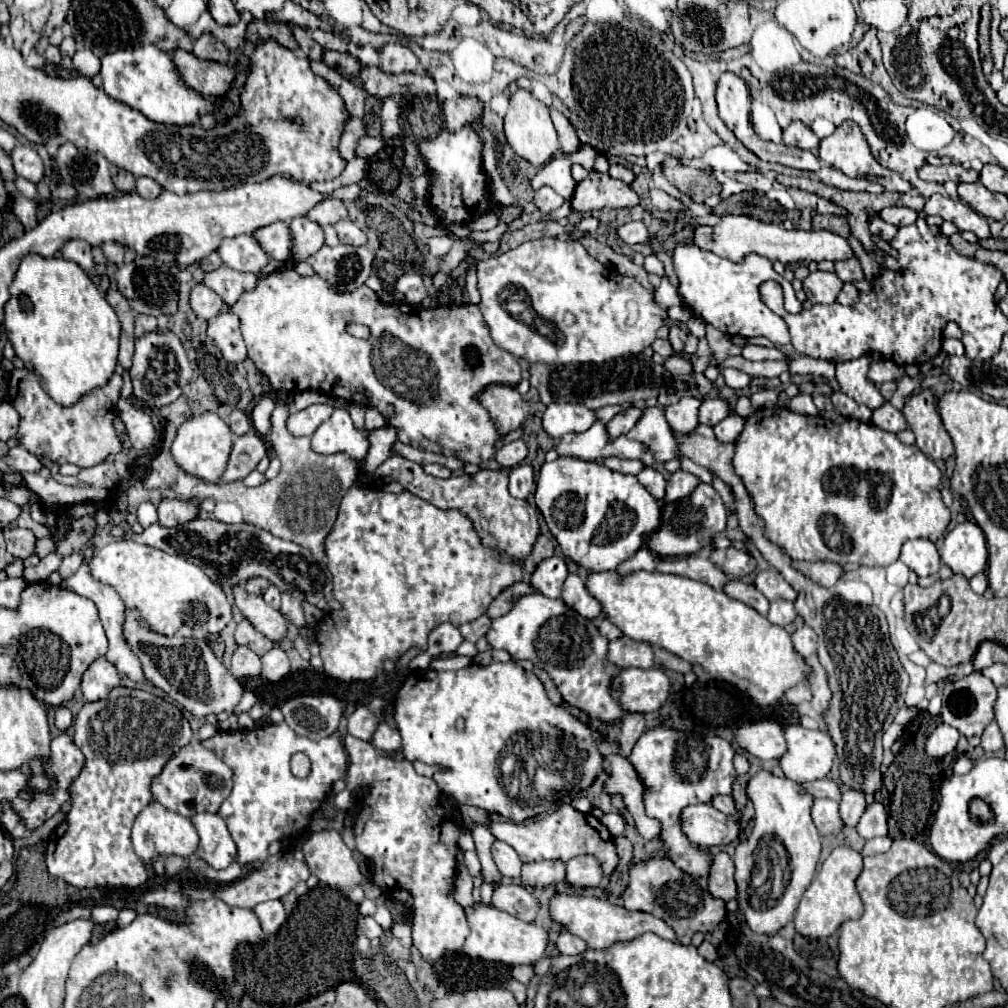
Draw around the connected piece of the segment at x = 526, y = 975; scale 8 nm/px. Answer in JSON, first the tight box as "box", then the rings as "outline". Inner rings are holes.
{"box":[512,964,534,984],"outline":[[[524,964],[524,966],[514,966],[512,974],[514,974],[514,978],[516,978],[516,980],[520,980],[522,984],[528,984],[528,982],[530,982],[530,978],[534,976],[534,964]]]}

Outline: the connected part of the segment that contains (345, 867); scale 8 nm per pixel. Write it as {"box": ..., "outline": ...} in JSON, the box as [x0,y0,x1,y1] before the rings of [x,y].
{"box":[302,830,366,892],"outline":[[[338,830],[314,832],[304,842],[302,850],[310,872],[322,886],[346,892],[366,880],[358,870],[352,850],[344,844]]]}

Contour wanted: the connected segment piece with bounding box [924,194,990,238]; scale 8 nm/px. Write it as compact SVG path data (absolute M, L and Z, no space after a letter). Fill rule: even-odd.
M934 194L930 196L930 200L924 206L926 214L936 214L942 216L944 220L954 222L960 230L970 230L974 232L978 238L988 238L990 236L990 228L984 216L976 214L968 204L964 204L962 200L952 200L948 196L942 194Z

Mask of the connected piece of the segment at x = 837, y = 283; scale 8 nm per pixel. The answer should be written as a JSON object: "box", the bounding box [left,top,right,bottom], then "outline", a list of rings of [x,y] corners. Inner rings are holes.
{"box":[804,270,842,304],"outline":[[[814,270],[804,280],[804,292],[812,304],[832,304],[842,288],[842,280],[834,272]]]}

